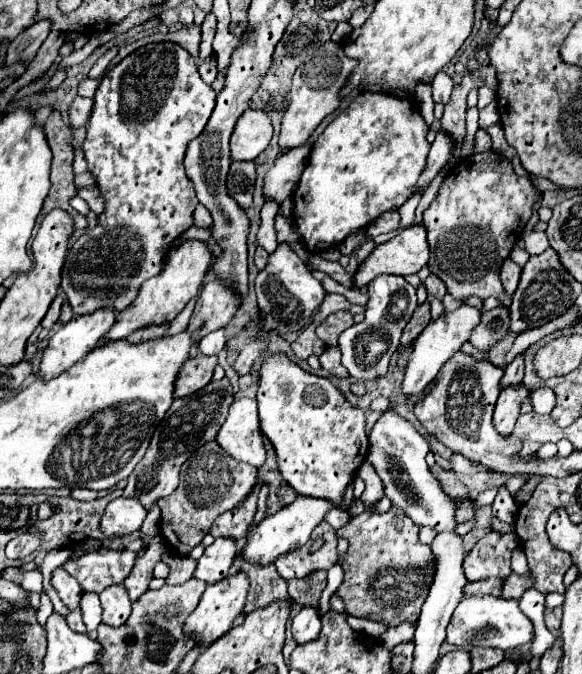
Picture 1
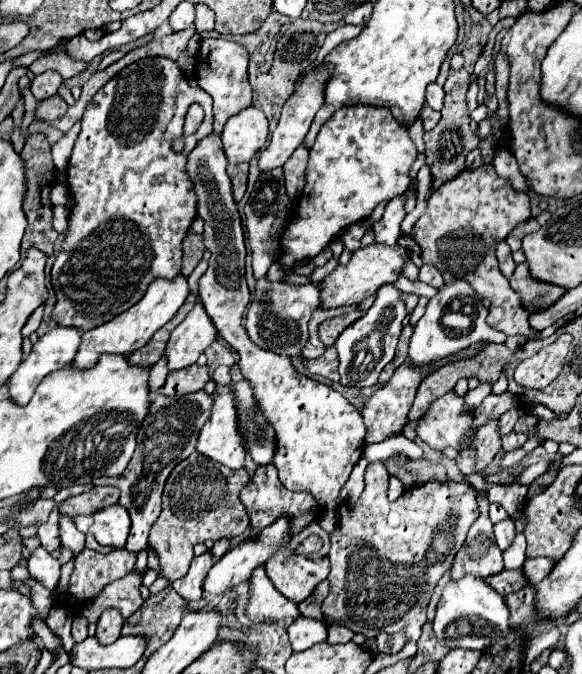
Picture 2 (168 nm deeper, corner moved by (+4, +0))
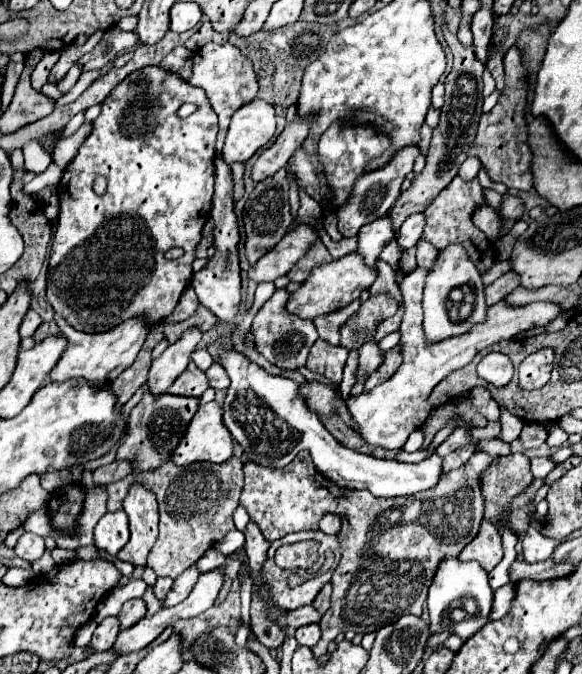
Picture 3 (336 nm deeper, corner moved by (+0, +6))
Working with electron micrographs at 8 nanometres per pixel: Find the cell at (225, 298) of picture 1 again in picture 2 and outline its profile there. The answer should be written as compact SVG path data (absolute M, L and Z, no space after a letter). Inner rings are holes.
M196 302L188 316L172 330L166 344L166 358L170 370L180 370L198 360L198 356L214 342L218 330L214 328L210 316L202 308L202 302Z

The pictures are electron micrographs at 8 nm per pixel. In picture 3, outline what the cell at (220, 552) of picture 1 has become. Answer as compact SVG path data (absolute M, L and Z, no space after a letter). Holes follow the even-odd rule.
M196 566L184 570L184 572L174 580L172 590L170 590L170 592L166 594L166 598L162 600L162 606L164 606L164 608L170 608L170 606L180 604L180 602L186 598L186 594L190 594L190 590L194 588L198 576L200 576L200 574L198 574Z

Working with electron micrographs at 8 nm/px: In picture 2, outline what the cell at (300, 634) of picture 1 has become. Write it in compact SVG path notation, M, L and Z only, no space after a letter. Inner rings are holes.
M298 616L298 620L294 620L288 626L288 636L294 652L302 652L318 642L324 642L328 638L328 628L322 620L310 620L310 618Z

